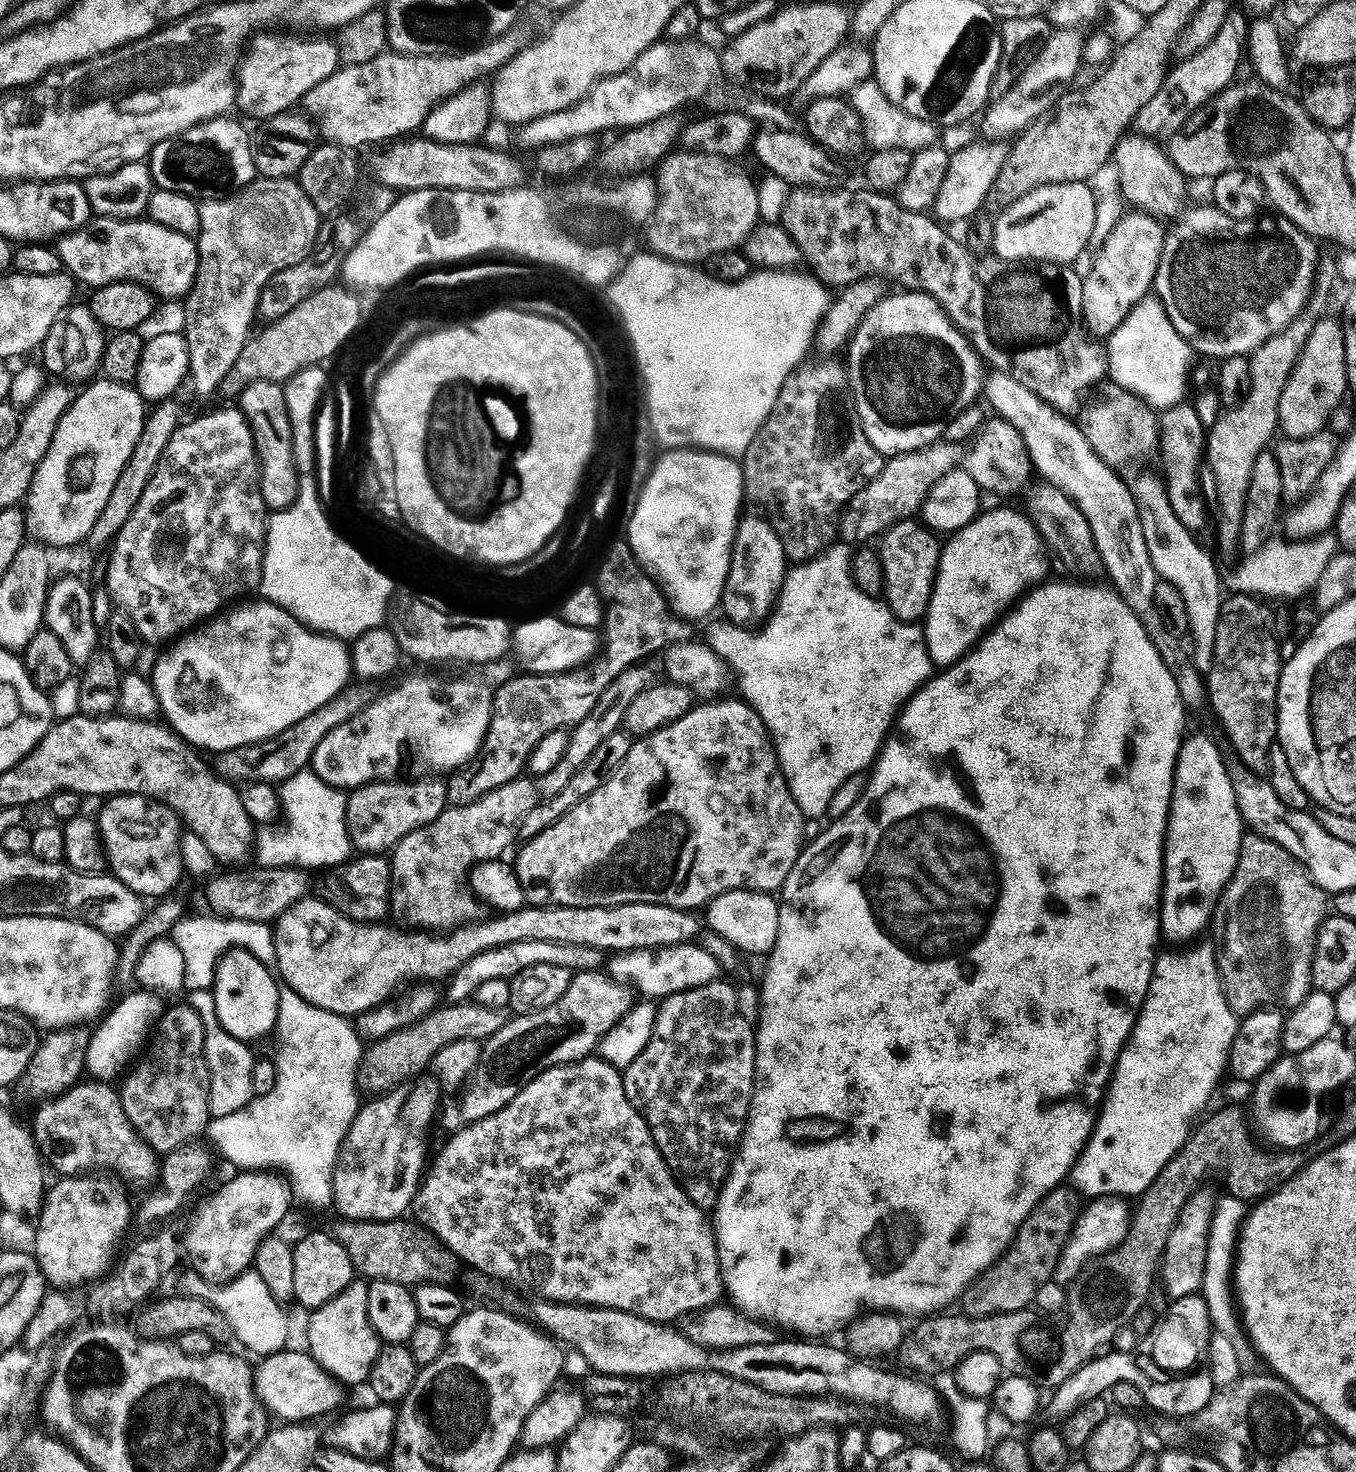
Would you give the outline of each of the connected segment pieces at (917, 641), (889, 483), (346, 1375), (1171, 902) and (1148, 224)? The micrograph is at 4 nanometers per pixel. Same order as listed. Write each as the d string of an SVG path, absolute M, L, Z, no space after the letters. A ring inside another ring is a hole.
M837 542L831 548L821 552L816 559L797 563L784 580L784 591L780 594L780 602L776 605L776 611L757 631L761 632L758 634L756 632L745 640L737 638L734 641L736 647L734 664L736 668L740 667L738 684L744 687L743 697L764 719L764 725L771 732L772 742L776 745L776 757L780 759L780 769L788 779L788 785L798 806L808 818L826 815L828 807L832 804L832 799L839 794L840 787L851 776L856 776L859 772L864 771L867 773L875 765L904 705L916 695L918 689L928 683L934 672L932 657L928 654L928 645L924 639L923 631L915 623L900 620L892 613L892 609L888 607L887 603L868 596L861 590L852 576L853 555L853 549L847 543Z
M947 442L940 444L925 443L923 447L909 450L903 454L896 454L880 472L877 480L872 480L868 485L861 487L852 498L852 503L846 512L846 519L842 524L842 536L845 541L853 542L861 536L868 542L871 536L883 537L884 533L896 523L897 520L907 520L915 517L933 495L936 483L947 472L956 468L956 463L961 463L961 445Z
M352 1282L334 1300L311 1313L307 1351L331 1375L341 1382L367 1381L382 1349L382 1341L368 1321L368 1284Z
M1189 735L1176 760L1172 810L1168 814L1168 838L1164 846L1164 895L1160 905L1163 939L1173 940L1176 946L1191 945L1203 937L1200 935L1207 930L1228 881L1242 864L1246 825L1240 815L1229 767L1219 746L1208 736Z
M1143 211L1127 213L1111 237L1101 247L1099 251L1101 253L1097 253L1094 262L1098 268L1104 268L1102 276L1122 278L1124 302L1136 305L1153 291L1167 236L1162 226L1163 223L1159 219Z

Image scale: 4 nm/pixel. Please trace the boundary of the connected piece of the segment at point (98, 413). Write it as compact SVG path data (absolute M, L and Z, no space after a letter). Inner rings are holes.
M97 378L85 388L88 389L75 397L72 405L69 406L64 417L60 420L49 452L37 464L36 472L30 477L26 497L27 535L33 541L43 545L59 546L67 550L79 545L88 537L93 526L98 523L100 515L106 510L111 495L114 494L115 487L118 486L119 479L122 478L123 474L123 472L118 472L116 466L106 468L106 476L100 476L96 480L96 486L86 492L86 498L84 498L84 494L78 494L76 496L78 504L68 504L68 502L72 502L70 494L76 494L76 492L68 492L68 486L72 484L68 460L74 460L76 454L80 458L84 458L84 452L82 452L84 440L80 440L80 438L70 440L70 436L74 436L74 432L78 432L78 430L80 430L78 434L84 434L84 426L88 424L88 426L92 426L90 430L96 430L96 426L98 426L98 436L102 440L106 440L106 432L116 430L116 432L120 432L118 440L122 444L122 432L124 432L124 450L128 448L126 438L130 438L130 448L136 448L150 413L146 407L146 401L131 383ZM104 414L116 414L116 418L110 418L110 416L104 418ZM66 496L70 500L66 500Z

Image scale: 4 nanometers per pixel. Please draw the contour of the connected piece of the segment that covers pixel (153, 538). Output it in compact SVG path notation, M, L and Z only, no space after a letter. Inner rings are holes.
M178 490L164 498L148 518L142 518L142 522L136 522L131 516L111 545L108 592L116 603L115 607L133 620L141 641L148 643L149 640L152 644L160 644L163 640L175 641L201 622L215 617L227 600L235 601L240 598L235 596L261 587L268 534L202 534L202 528L214 528L214 516L214 496L206 494L204 500L194 502L190 496L184 498L182 490Z

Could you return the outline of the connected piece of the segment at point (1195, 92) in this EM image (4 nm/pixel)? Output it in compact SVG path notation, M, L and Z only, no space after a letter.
M1224 26L1222 29L1212 38L1210 43L1203 45L1194 56L1190 57L1188 60L1184 61L1182 64L1177 64L1171 69L1171 72L1167 75L1165 79L1165 84L1163 86L1163 91L1160 92L1156 97L1147 103L1141 111L1139 111L1136 126L1142 130L1141 133L1150 134L1156 124L1158 127L1164 127L1170 116L1166 113L1166 110L1170 110L1174 106L1174 102L1171 96L1186 96L1186 104L1190 108L1198 108L1202 104L1206 103L1214 94L1219 95L1222 91L1230 88L1235 83L1235 76L1240 64L1240 58L1242 62L1242 57L1244 54L1244 44L1240 35L1239 36L1231 32L1230 27Z

